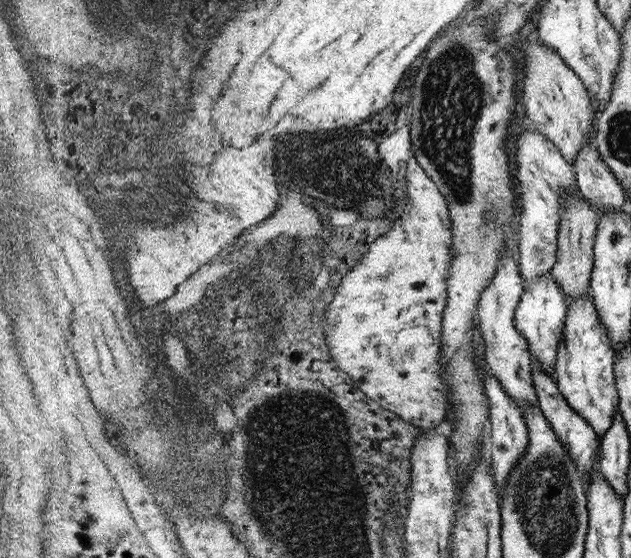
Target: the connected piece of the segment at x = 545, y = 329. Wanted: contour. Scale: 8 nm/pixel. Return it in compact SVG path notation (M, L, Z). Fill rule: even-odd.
M549 273L541 275L534 282L529 282L522 294L520 305L516 309L516 323L518 330L528 339L531 359L540 359L541 367L554 380L554 373L557 365L557 355L560 349L561 338L564 334L565 317L567 316L567 303L565 292L561 290L560 284Z

